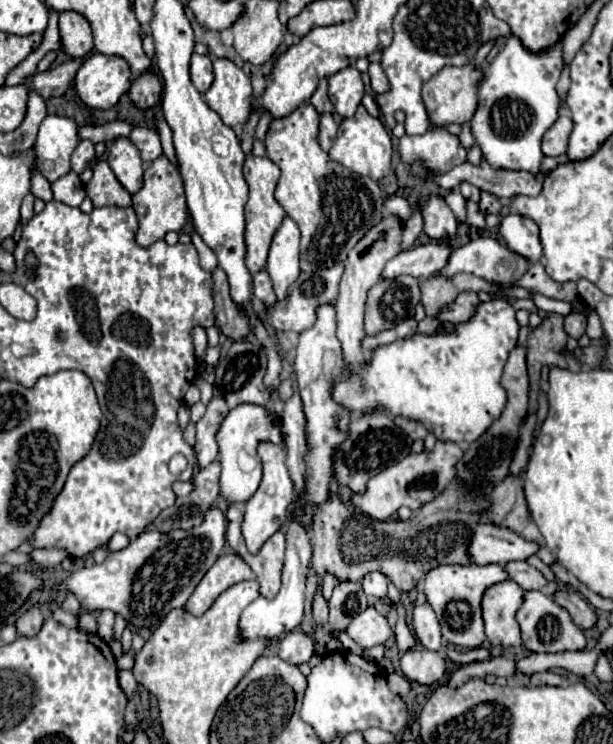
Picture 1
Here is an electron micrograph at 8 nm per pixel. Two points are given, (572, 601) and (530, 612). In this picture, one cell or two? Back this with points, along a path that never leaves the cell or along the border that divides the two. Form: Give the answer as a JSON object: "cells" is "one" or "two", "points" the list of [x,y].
{"cells":"two","points":[[553,597],[554,602],[565,608],[576,623],[576,626],[584,631]]}

